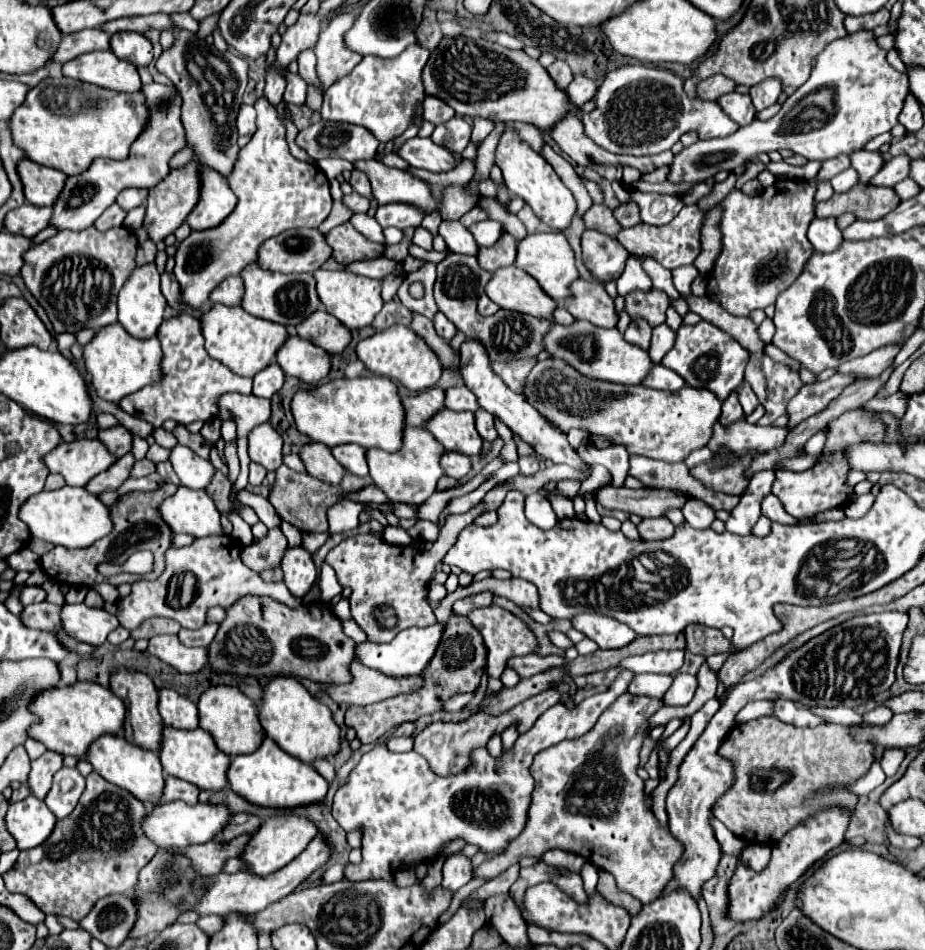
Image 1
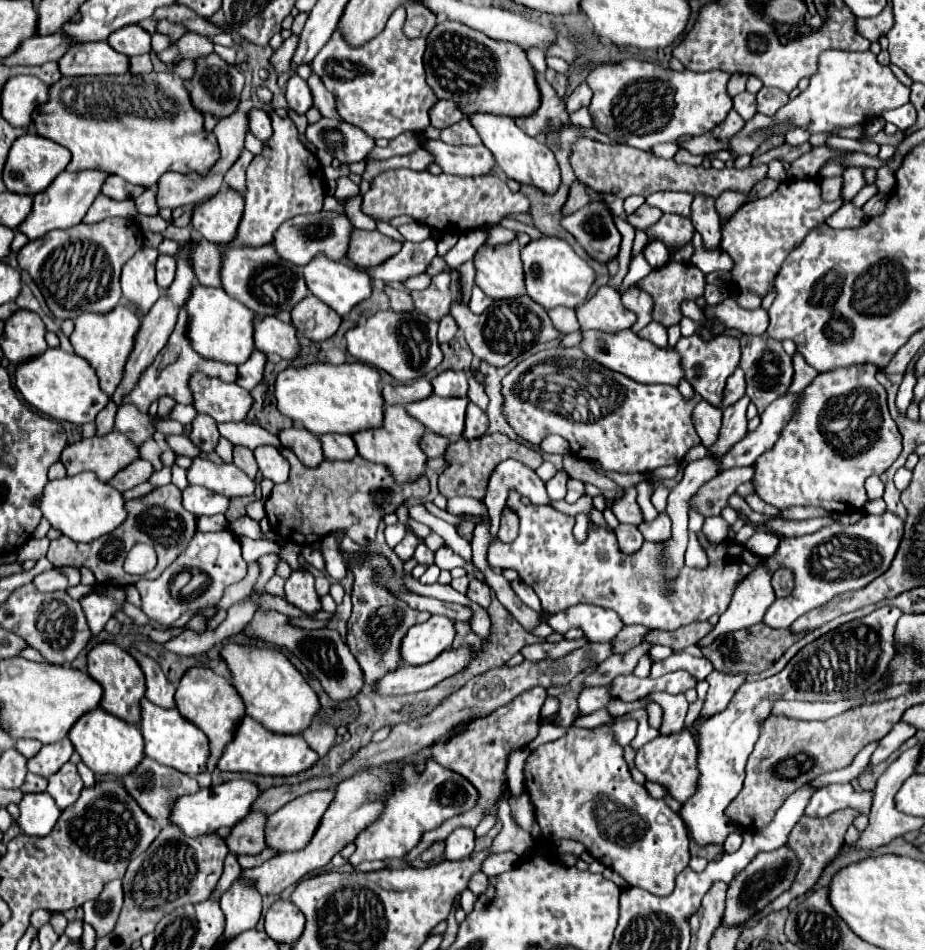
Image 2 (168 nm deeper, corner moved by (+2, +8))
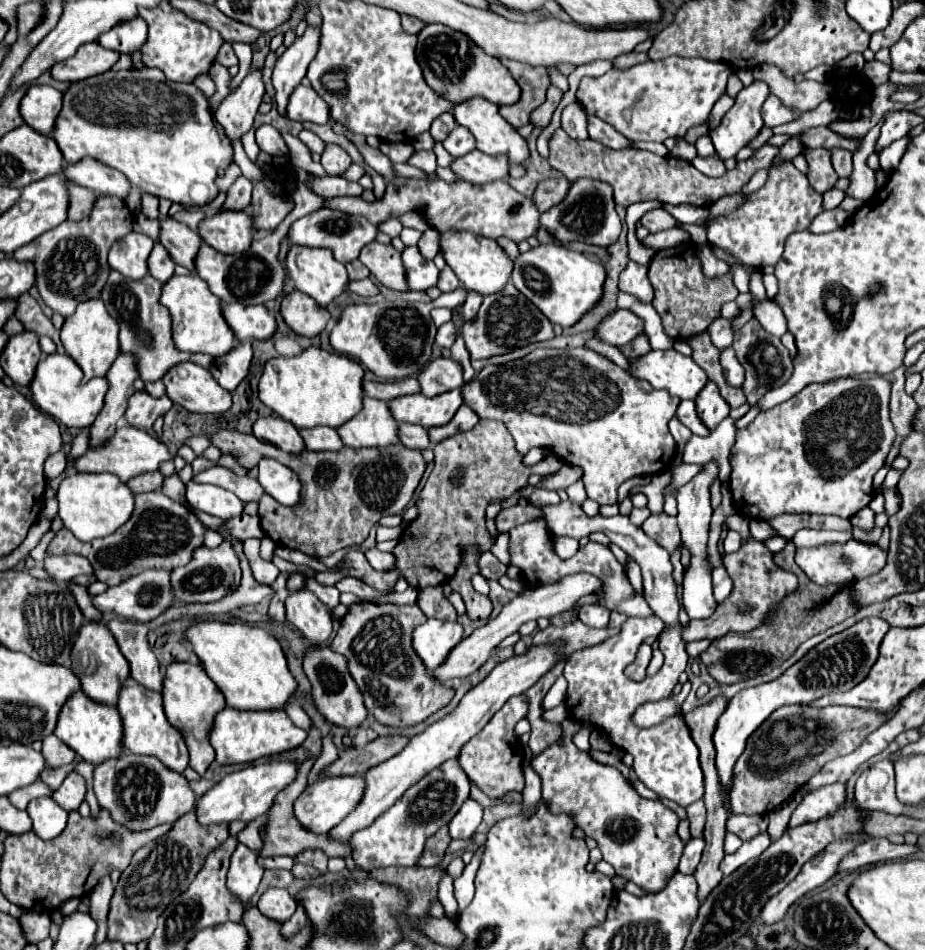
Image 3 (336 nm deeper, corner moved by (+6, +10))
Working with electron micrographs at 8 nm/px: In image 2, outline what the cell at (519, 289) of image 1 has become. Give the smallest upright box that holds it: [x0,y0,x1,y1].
[474,241,524,299]

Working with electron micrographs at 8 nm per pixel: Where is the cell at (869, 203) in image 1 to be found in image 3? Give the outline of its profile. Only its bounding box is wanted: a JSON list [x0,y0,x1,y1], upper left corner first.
[804,149,838,193]

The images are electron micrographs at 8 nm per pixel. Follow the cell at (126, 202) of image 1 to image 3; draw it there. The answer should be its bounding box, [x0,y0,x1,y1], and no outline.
[64,157,132,201]

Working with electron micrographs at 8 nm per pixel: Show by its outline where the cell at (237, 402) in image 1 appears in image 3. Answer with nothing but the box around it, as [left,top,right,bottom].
[164,363,232,413]

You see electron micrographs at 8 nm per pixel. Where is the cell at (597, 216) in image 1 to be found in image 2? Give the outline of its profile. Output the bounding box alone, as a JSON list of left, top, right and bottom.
[562,181,590,215]

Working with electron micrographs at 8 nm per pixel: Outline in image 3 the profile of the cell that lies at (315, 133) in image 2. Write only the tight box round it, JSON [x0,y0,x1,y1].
[322,143,352,175]

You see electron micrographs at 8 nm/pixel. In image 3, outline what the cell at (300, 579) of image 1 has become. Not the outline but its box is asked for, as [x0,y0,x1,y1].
[286,589,332,645]

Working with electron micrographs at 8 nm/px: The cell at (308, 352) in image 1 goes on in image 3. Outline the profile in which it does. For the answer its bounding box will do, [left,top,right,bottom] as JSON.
[224,305,276,341]

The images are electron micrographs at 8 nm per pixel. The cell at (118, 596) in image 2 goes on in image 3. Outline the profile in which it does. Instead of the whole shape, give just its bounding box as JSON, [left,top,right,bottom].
[92,571,172,621]

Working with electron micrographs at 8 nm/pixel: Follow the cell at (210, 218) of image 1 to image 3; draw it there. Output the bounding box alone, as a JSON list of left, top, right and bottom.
[198,209,252,253]

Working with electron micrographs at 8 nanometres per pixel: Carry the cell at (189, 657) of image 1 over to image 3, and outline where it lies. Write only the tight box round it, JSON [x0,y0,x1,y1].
[260,537,278,561]

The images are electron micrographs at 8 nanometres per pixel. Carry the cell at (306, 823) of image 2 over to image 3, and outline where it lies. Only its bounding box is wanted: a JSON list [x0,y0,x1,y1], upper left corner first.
[294,775,364,833]

